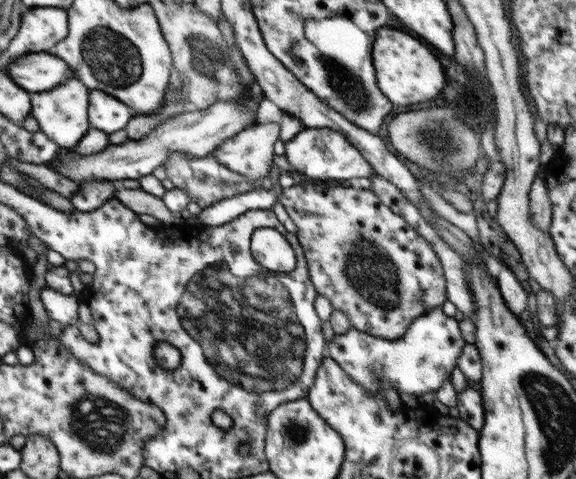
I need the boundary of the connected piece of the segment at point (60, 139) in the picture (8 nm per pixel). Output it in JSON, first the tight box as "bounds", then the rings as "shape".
{"bounds":[30,77,90,148],"shape":[[[71,77],[64,82],[58,88],[33,93],[30,97],[32,115],[38,121],[40,130],[60,148],[81,143],[87,131],[90,131],[87,123],[87,105],[90,105],[87,101],[90,101],[90,94],[87,87],[77,77]]]}

